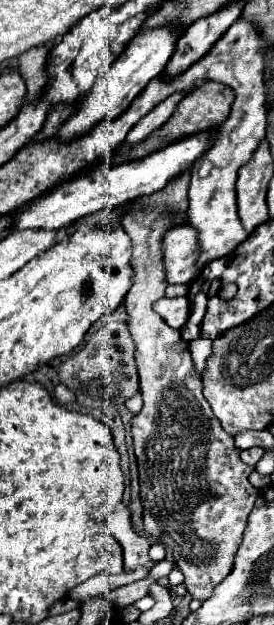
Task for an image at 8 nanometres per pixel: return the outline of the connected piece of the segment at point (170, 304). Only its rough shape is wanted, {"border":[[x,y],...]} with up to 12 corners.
{"border":[[163,297],[153,309],[173,329],[191,315],[187,297]]}

